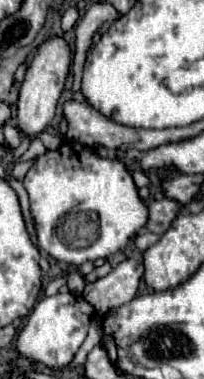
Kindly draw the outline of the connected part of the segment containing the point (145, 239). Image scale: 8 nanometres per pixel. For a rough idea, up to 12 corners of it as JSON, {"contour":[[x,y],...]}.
{"contour":[[143,229],[135,237],[141,251],[149,249],[161,239],[159,233]]}

